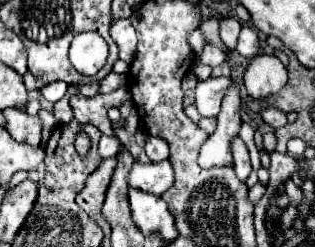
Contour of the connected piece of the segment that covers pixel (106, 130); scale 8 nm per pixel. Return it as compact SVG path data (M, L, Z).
M118 89L110 95L94 95L94 97L70 97L70 107L74 111L74 117L80 123L92 123L98 127L104 135L114 135L112 123L106 115L110 107L120 107L122 103L130 101L130 89Z

